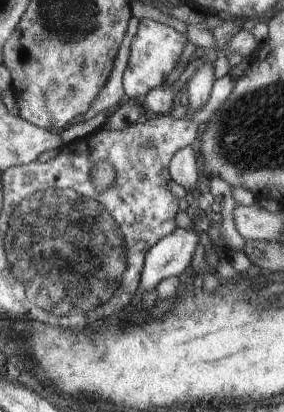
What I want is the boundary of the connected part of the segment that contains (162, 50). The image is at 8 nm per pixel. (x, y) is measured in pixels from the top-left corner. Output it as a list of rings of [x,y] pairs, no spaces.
[[[139,19],[136,33],[129,46],[126,67],[122,74],[124,100],[141,100],[151,88],[162,83],[174,68],[182,47],[186,43],[186,34],[153,20]]]

